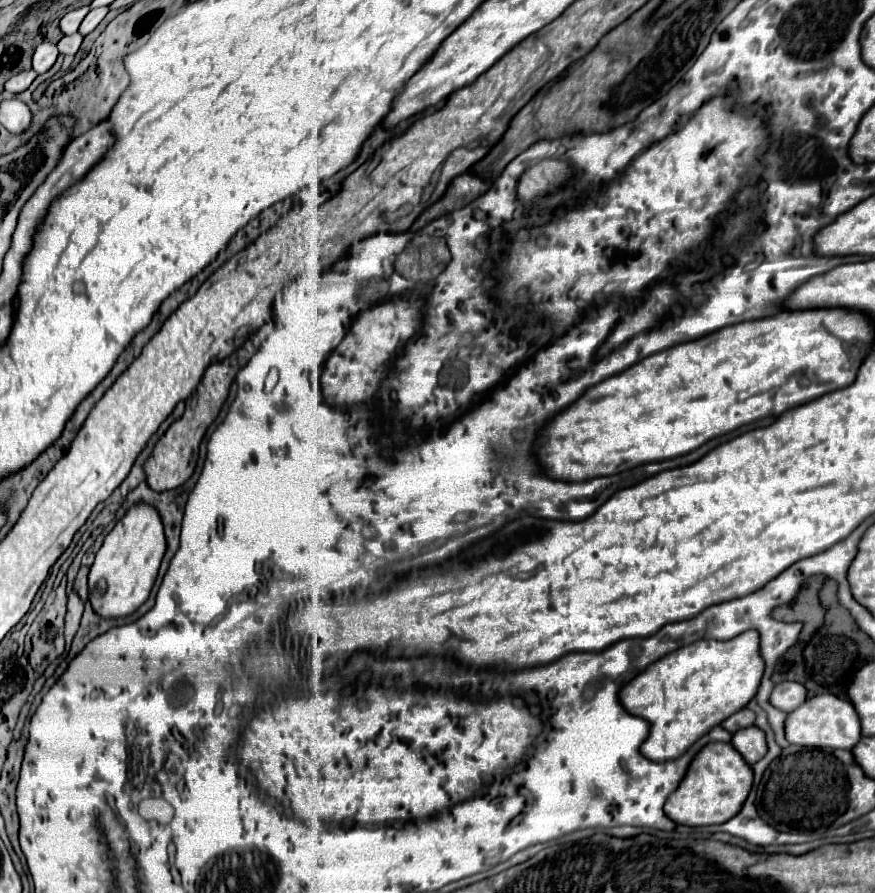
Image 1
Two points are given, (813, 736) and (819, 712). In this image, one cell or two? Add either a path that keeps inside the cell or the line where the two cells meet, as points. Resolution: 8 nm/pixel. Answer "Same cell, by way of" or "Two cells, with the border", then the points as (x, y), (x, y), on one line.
Same cell, by way of (817, 724)

